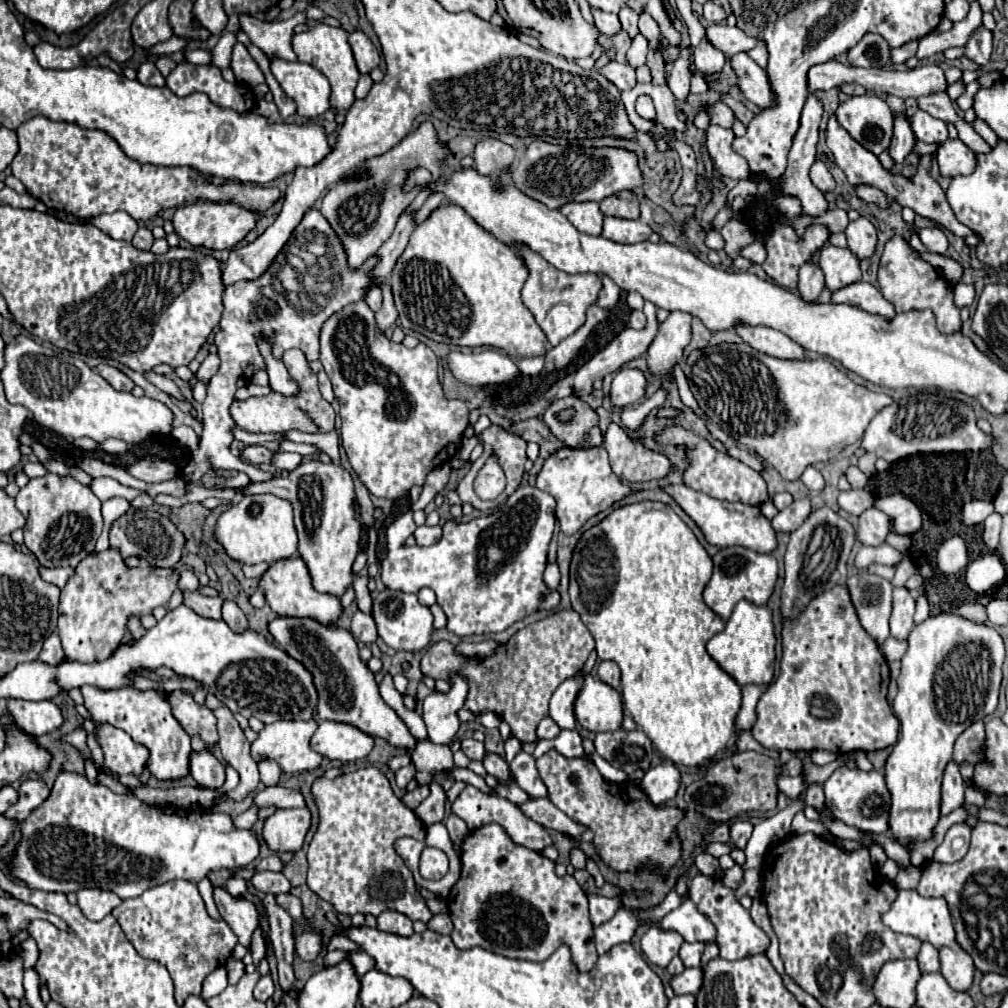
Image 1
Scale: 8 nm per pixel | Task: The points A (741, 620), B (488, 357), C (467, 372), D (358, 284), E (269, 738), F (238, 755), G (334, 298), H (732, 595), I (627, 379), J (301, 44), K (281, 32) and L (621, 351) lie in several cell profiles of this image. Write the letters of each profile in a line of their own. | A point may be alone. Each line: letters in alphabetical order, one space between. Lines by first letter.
A
B C
D G
E
F
H
I
J
K
L

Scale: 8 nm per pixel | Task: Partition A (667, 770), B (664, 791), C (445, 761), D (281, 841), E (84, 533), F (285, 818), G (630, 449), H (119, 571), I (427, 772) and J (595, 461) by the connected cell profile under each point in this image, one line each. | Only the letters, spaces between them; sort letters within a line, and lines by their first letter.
A B
C I
D F
E
G
H
J

